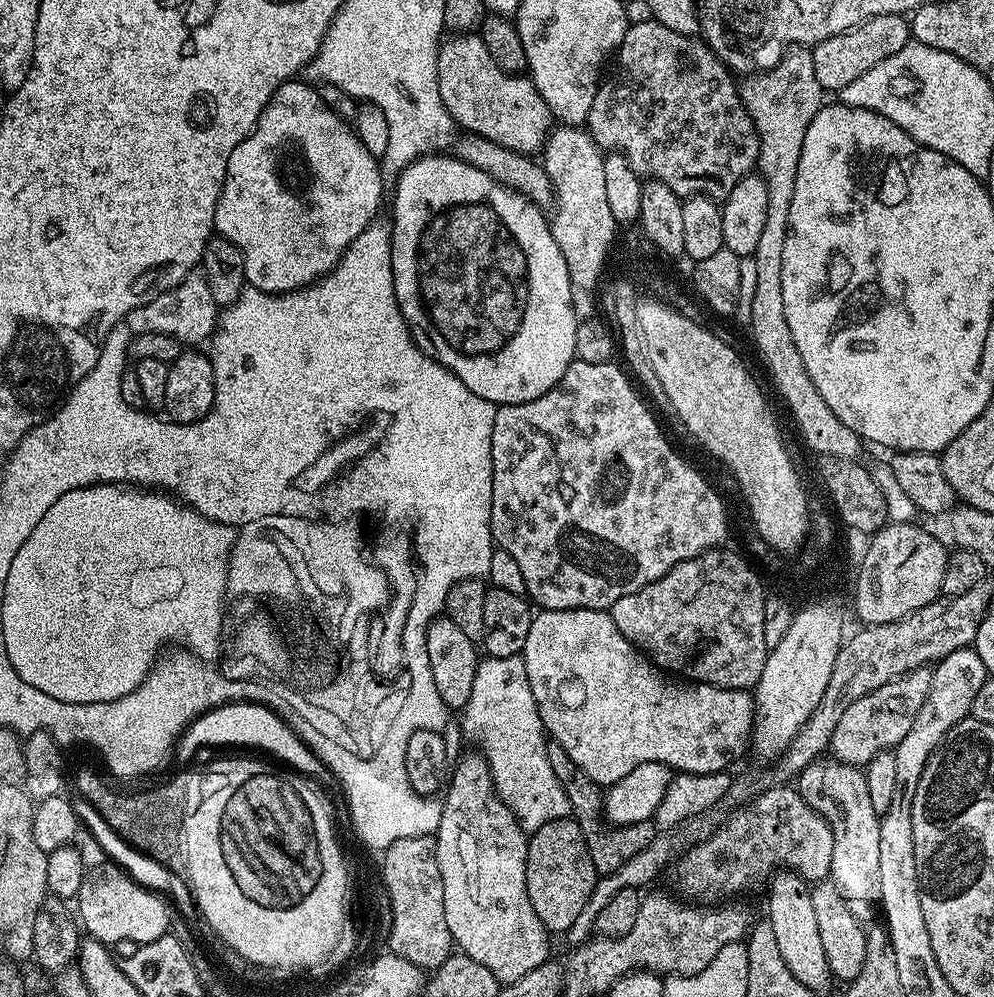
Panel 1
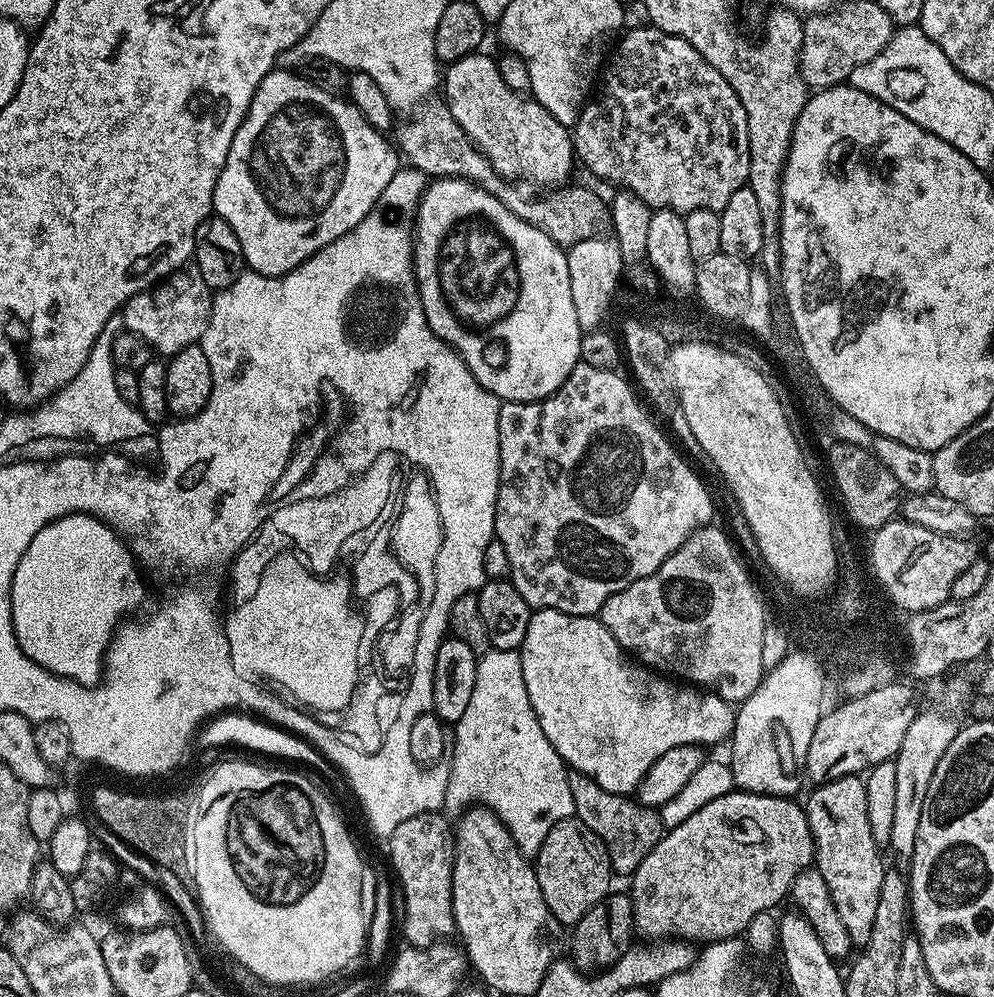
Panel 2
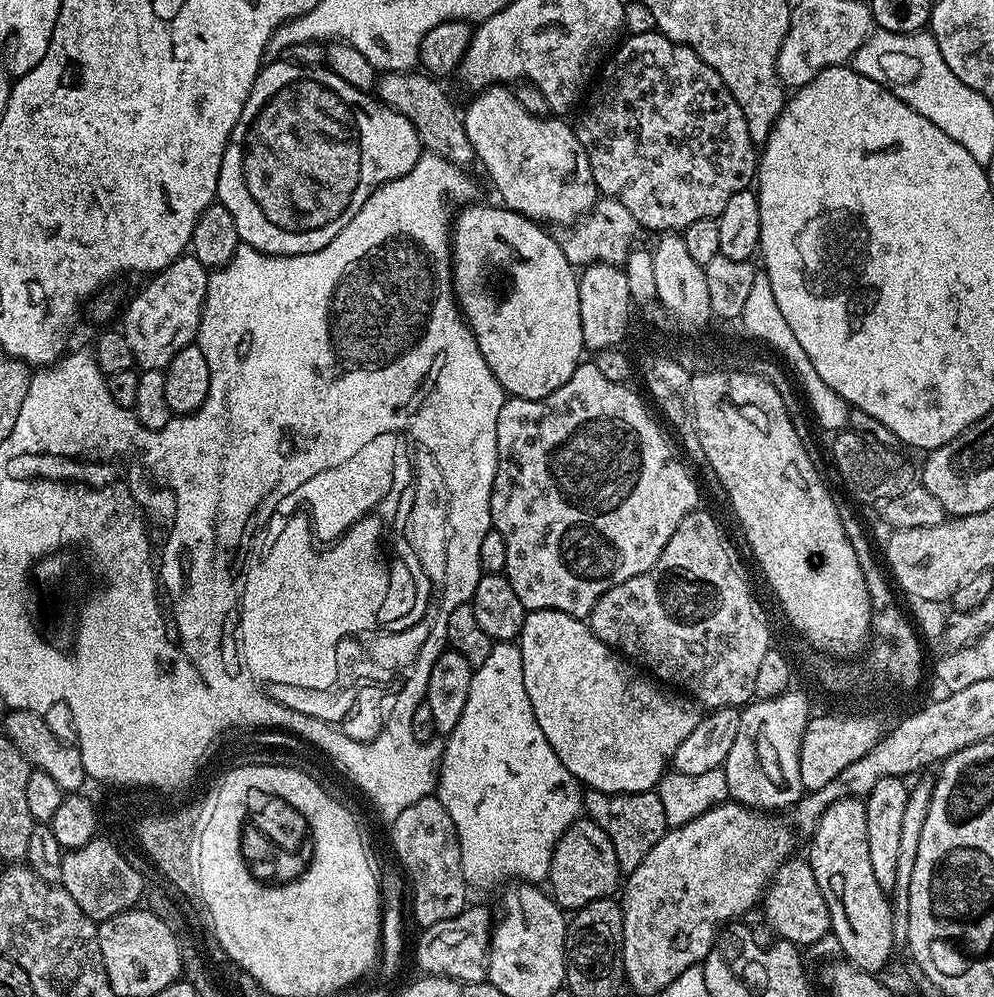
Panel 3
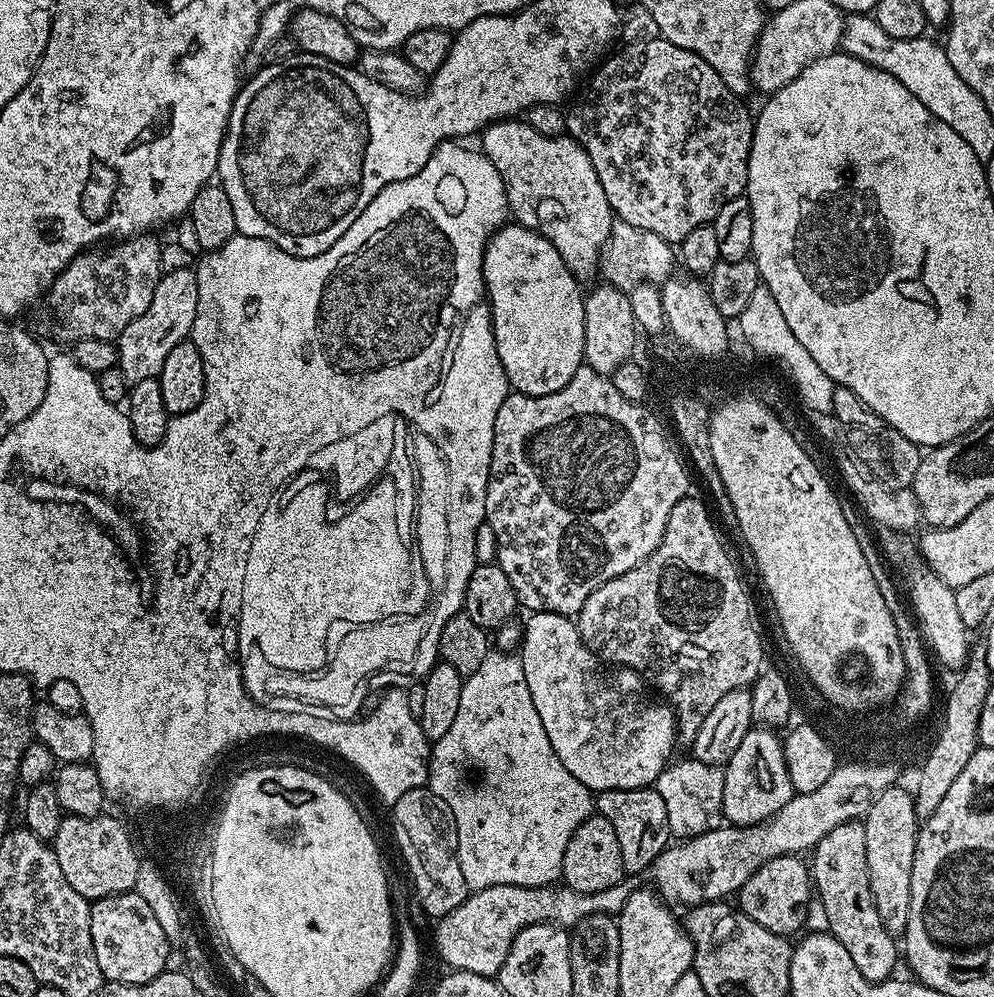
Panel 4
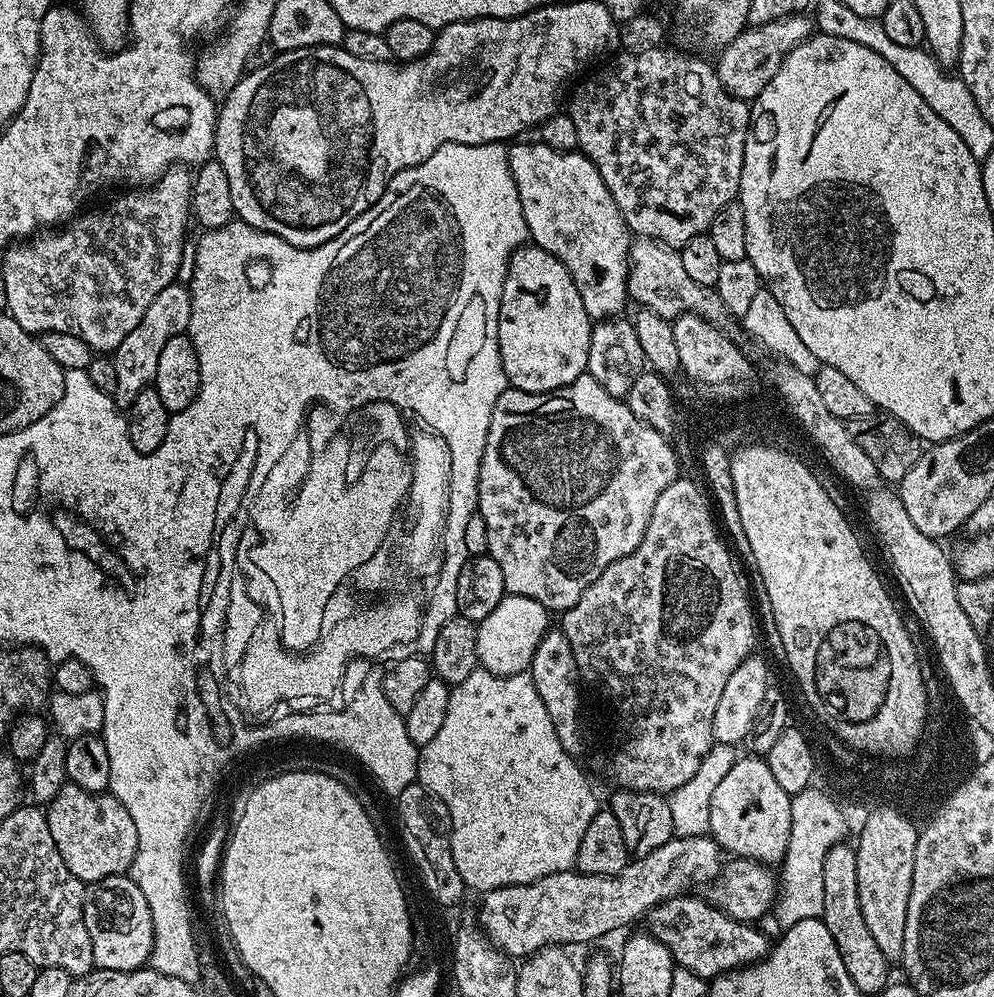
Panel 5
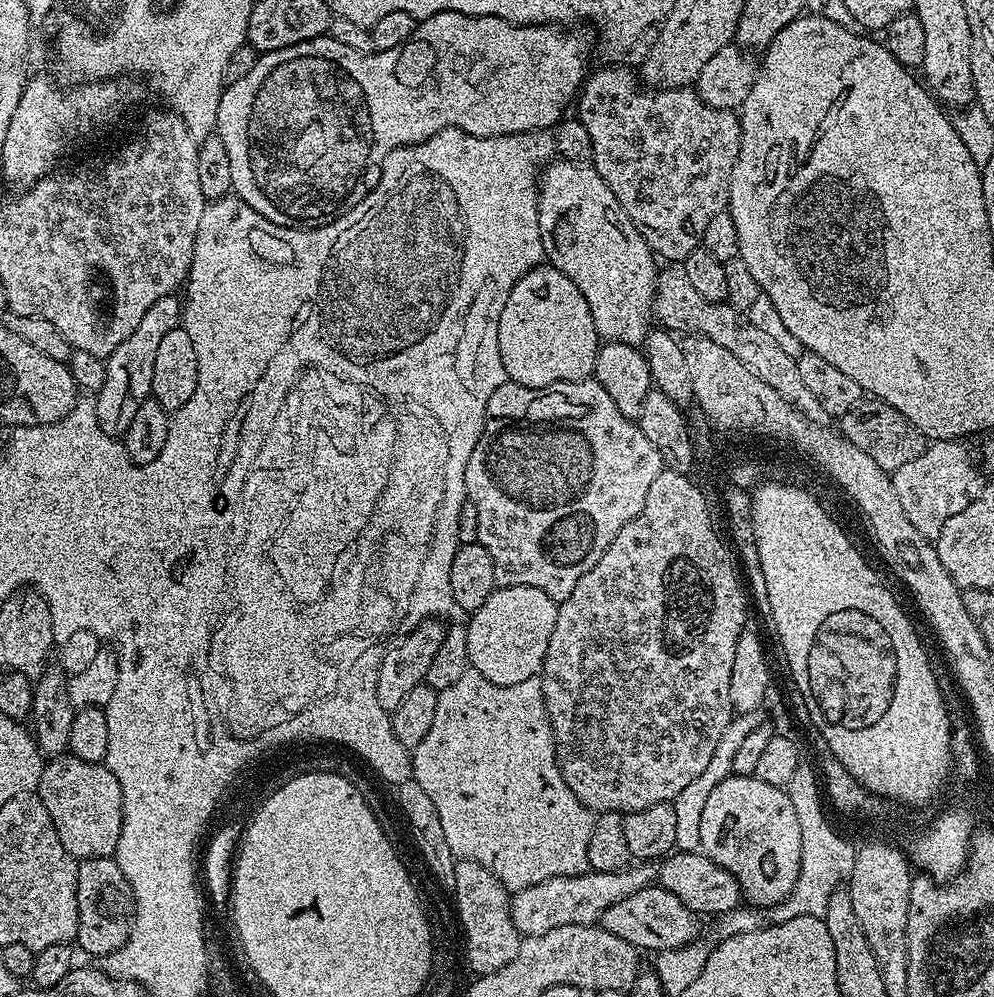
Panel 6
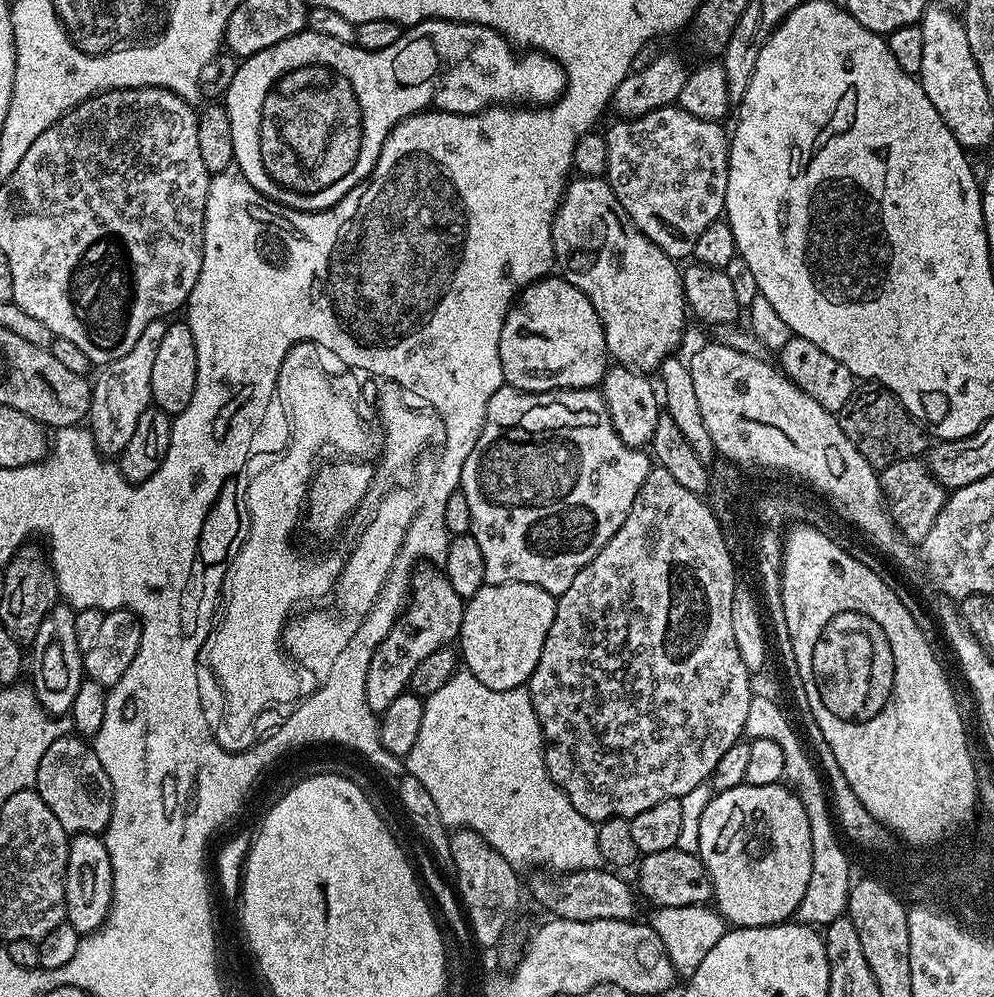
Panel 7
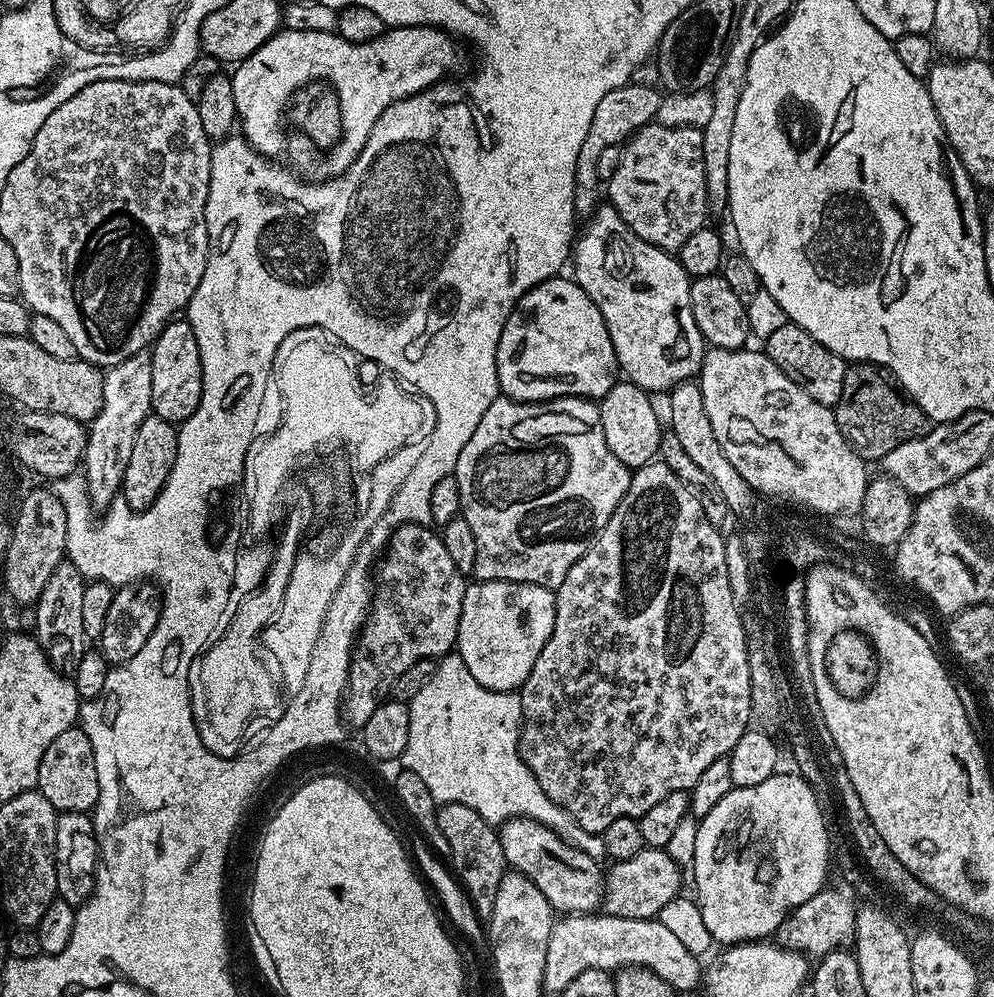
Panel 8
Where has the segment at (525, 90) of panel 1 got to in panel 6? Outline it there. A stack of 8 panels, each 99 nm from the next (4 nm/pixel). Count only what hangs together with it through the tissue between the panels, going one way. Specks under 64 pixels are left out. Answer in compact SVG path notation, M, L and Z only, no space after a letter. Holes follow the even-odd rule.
M553 159L538 176L538 226L542 232L542 246L547 263L564 272L586 298L590 314L594 318L596 335L601 341L643 345L654 324L654 307L658 269L657 257L648 243L638 234L630 214L622 210L618 198L606 186L591 163L575 164L569 160Z

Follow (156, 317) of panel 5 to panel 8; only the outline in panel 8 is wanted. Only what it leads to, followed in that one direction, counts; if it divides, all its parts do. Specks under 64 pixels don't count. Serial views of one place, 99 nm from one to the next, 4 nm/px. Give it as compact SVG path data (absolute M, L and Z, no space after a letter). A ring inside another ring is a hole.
M148 350L126 358L126 362L118 362L104 372L102 410L87 425L88 441L82 461L82 475L93 509L103 510L121 495L126 466L134 450L134 438L138 438L138 426L142 426L152 412L153 382L152 354Z

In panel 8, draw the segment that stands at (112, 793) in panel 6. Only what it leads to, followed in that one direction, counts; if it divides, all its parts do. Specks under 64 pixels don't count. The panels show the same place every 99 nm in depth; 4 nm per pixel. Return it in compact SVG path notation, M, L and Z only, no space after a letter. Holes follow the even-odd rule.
M73 726L62 730L62 734L46 746L46 754L42 754L42 762L38 766L35 791L42 793L57 813L91 813L95 809L98 802L98 770L94 766L94 750L85 729Z

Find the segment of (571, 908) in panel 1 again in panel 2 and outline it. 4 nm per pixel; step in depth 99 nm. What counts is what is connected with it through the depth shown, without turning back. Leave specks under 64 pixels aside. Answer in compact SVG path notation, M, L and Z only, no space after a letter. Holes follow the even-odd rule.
M569 818L558 822L550 834L546 834L546 842L534 854L534 867L538 878L538 890L542 890L542 898L546 898L546 906L550 906L550 914L562 926L575 926L602 898L613 891L614 873L610 866L610 854L606 854L606 846L586 822Z

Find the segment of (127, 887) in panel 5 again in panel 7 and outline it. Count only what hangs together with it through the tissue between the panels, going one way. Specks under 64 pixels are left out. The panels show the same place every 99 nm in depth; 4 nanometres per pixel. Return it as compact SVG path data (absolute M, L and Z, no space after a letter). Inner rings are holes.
M90 832L75 833L68 841L66 862L66 922L81 934L97 932L112 909L112 867L103 839Z

